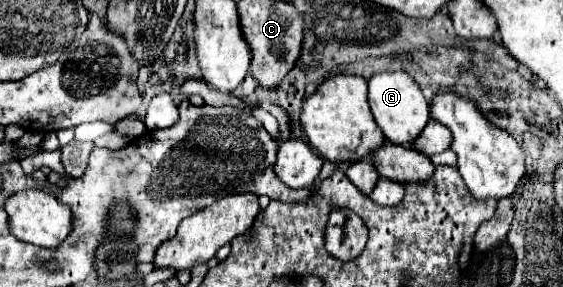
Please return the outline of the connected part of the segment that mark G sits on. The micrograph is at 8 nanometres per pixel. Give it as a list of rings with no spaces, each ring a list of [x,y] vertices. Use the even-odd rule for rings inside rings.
[[[403,71],[395,73],[377,73],[369,79],[369,105],[371,113],[383,131],[385,139],[395,145],[409,145],[421,131],[425,129],[429,121],[429,105],[419,89],[419,85],[413,81],[411,75]]]

